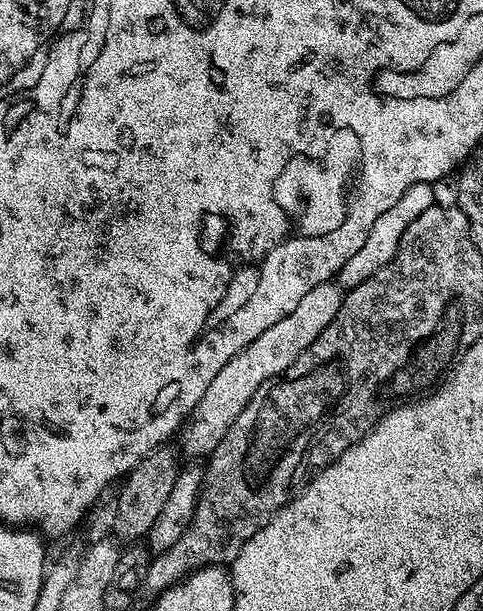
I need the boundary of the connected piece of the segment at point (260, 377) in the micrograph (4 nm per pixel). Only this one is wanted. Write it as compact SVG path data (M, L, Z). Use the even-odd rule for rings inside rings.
M325 281L319 287L307 291L299 307L295 307L295 311L291 311L287 319L279 319L279 323L267 327L267 331L263 331L259 339L247 343L247 347L243 347L239 355L227 359L227 363L223 363L223 368L219 370L219 375L215 375L207 391L203 391L203 399L199 399L199 403L180 430L180 452L184 456L186 453L187 456L193 457L189 459L208 458L209 454L215 451L215 447L219 447L223 435L231 431L231 423L235 423L235 419L243 415L243 407L251 403L255 391L259 391L263 383L287 371L287 367L291 367L291 363L295 363L295 359L299 359L299 355L303 355L311 347L311 343L319 339L319 335L323 335L323 331L339 311L342 296L340 285Z

